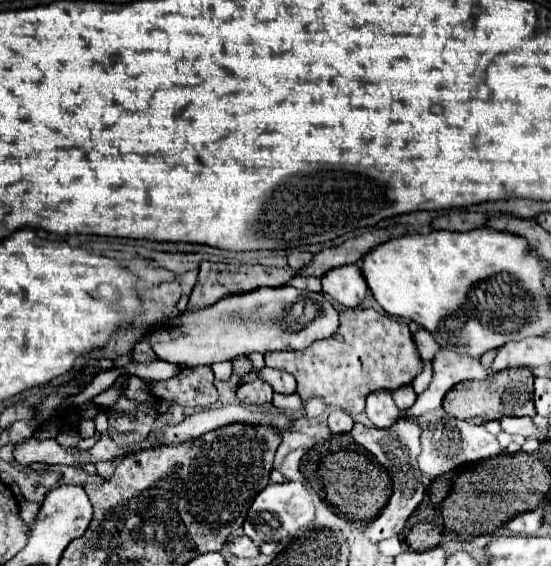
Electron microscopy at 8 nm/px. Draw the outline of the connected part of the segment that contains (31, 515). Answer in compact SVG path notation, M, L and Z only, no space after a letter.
M25 501L25 503L21 503L19 507L21 507L21 519L23 519L29 527L33 527L33 525L35 525L35 517L37 517L37 513L39 513L39 503Z

